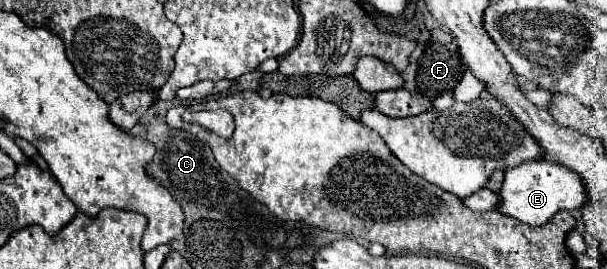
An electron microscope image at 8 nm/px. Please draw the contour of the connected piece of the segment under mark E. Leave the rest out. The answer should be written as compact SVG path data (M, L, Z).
M539 159L519 163L503 173L497 209L503 215L509 215L525 225L543 225L561 209L579 209L583 205L583 199L587 199L587 195L583 195L583 183L577 175L573 175L573 171L567 171L567 167L555 167L555 163Z

